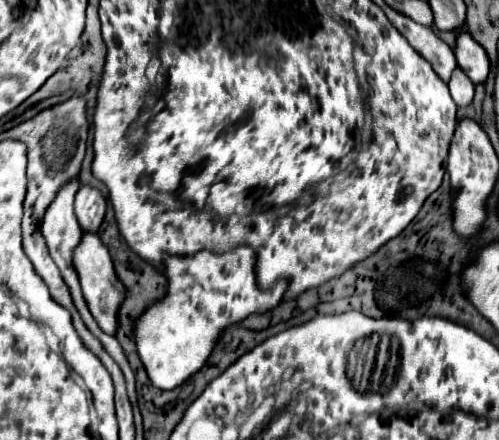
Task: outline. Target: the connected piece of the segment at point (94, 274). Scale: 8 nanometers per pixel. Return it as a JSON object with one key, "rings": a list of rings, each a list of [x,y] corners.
{"rings":[[[84,232],[82,234],[80,244],[74,248],[72,262],[74,262],[74,268],[76,268],[80,284],[82,284],[84,300],[86,300],[88,310],[92,312],[96,324],[106,334],[114,334],[116,332],[116,310],[120,308],[120,298],[126,296],[126,290],[124,290],[122,282],[116,282],[116,272],[112,266],[110,252],[108,252],[106,244],[102,242],[102,238],[98,236],[98,232]]]}

